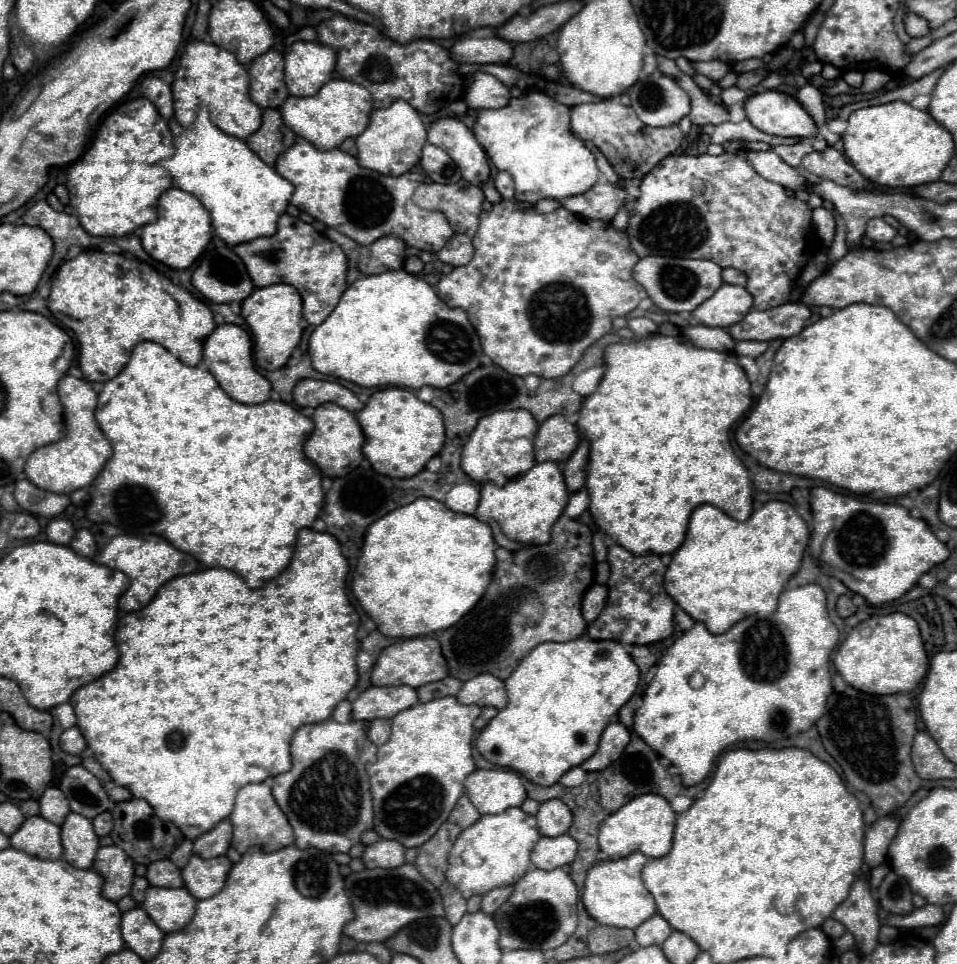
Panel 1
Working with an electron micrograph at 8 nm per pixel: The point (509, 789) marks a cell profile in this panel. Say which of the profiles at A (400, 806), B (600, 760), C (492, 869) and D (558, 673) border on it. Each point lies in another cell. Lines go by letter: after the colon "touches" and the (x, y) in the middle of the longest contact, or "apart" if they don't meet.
A: touches (465, 779)
B: apart
C: touches (501, 812)
D: touches (511, 769)

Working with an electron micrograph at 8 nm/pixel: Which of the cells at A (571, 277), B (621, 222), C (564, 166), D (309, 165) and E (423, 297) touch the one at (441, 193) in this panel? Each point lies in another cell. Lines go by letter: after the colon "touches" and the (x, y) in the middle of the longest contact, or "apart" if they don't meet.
A: touches (478, 223)
B: apart
C: apart
D: touches (429, 208)
E: apart

